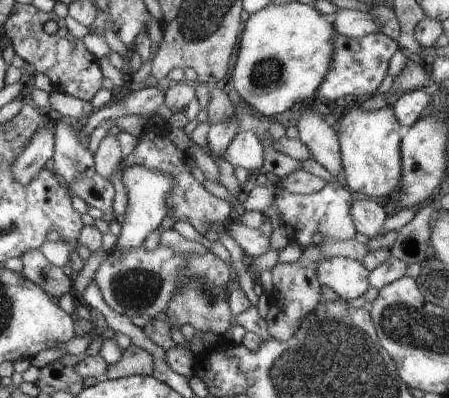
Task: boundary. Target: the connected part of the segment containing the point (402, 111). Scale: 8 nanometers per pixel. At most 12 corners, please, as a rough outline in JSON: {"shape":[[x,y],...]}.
{"shape":[[415,89],[391,108],[403,131],[425,114],[431,94]]}

